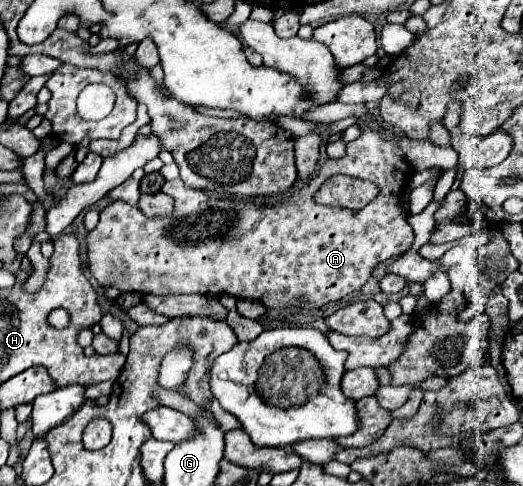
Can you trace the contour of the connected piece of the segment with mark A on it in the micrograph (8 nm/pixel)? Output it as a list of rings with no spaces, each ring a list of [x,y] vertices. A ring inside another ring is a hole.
[[[358,121],[358,125],[364,129],[362,137],[358,137],[356,141],[350,141],[348,147],[346,147],[346,155],[342,159],[326,159],[326,163],[318,169],[318,173],[298,191],[294,193],[292,197],[286,199],[286,203],[276,203],[272,207],[264,207],[264,205],[256,205],[252,201],[240,201],[240,199],[216,199],[216,197],[208,197],[204,191],[200,189],[192,189],[192,187],[186,187],[182,183],[182,179],[172,179],[172,181],[166,181],[162,185],[162,191],[168,193],[172,199],[174,199],[174,211],[170,215],[162,215],[162,217],[146,217],[142,215],[142,211],[138,211],[134,205],[126,205],[124,201],[112,201],[108,203],[102,211],[100,211],[100,223],[96,225],[94,231],[90,231],[86,235],[86,245],[88,245],[88,269],[92,273],[92,277],[100,283],[100,285],[116,285],[122,281],[122,277],[126,279],[128,287],[126,289],[132,289],[132,291],[140,291],[140,293],[154,293],[154,295],[178,295],[178,293],[198,293],[198,295],[232,295],[236,299],[254,299],[254,301],[260,301],[268,311],[270,309],[288,309],[292,305],[296,307],[302,307],[302,309],[320,309],[322,305],[326,305],[328,301],[338,301],[342,297],[346,297],[348,293],[352,291],[358,291],[370,277],[372,269],[390,259],[390,257],[398,257],[398,255],[404,255],[412,241],[414,241],[414,231],[412,227],[408,225],[408,221],[402,217],[400,213],[400,203],[402,203],[402,187],[408,187],[408,179],[412,179],[412,165],[406,161],[406,155],[400,151],[400,147],[392,141],[386,141],[382,139],[378,133],[374,133],[370,127],[366,127],[364,121]],[[336,173],[344,173],[344,175],[352,175],[352,177],[358,177],[358,179],[368,179],[372,183],[376,183],[380,187],[380,195],[374,203],[366,205],[362,211],[346,211],[346,209],[340,209],[340,207],[324,207],[324,205],[316,205],[314,203],[314,193],[318,191],[318,187],[332,175]]]

